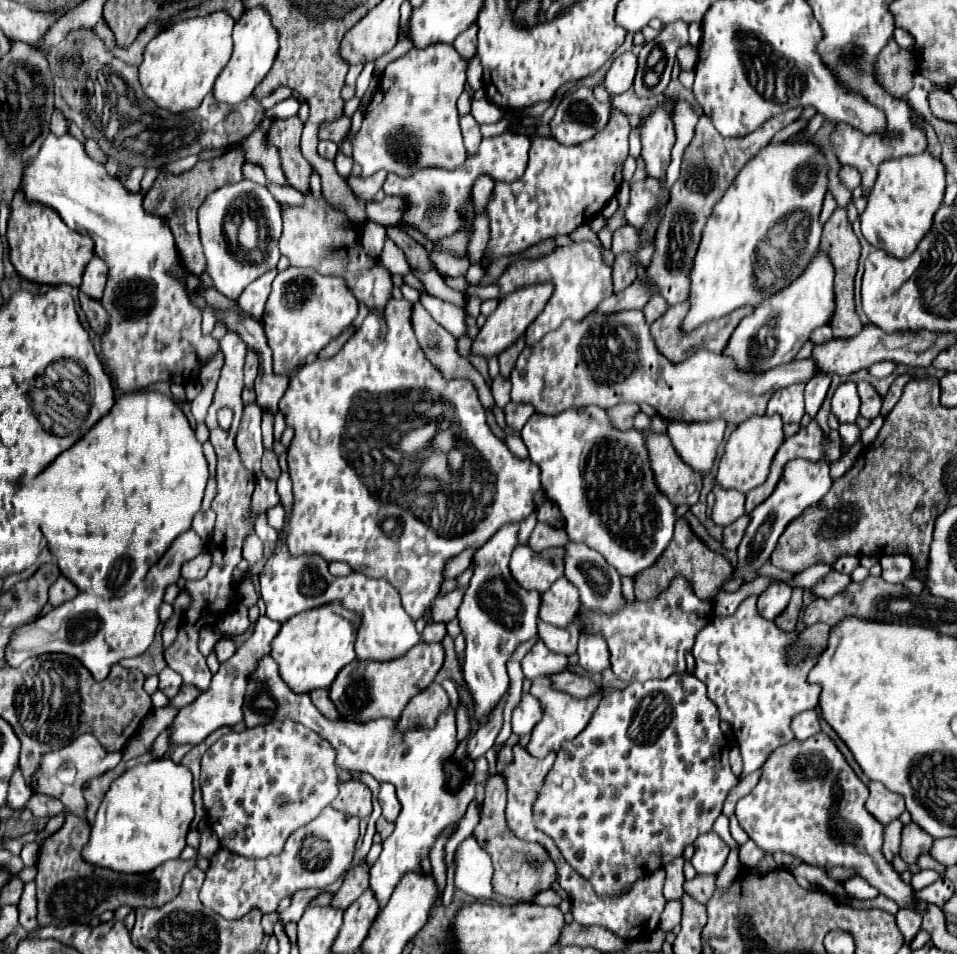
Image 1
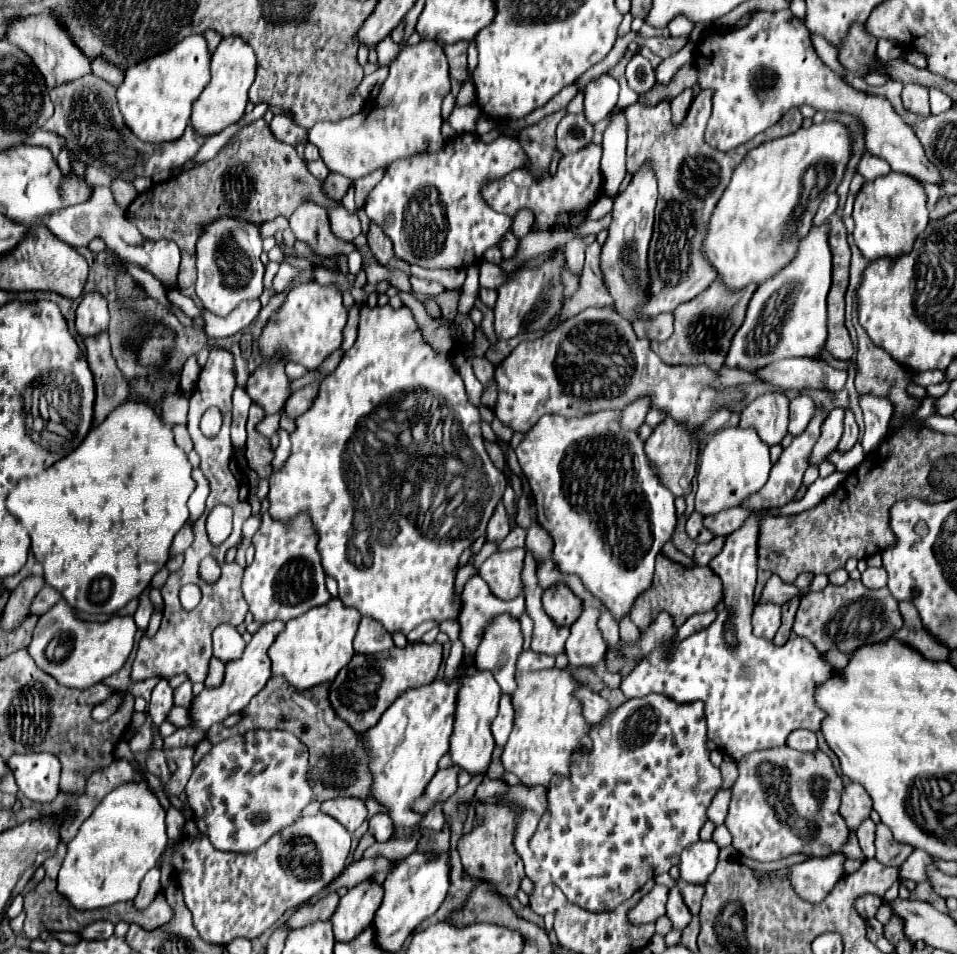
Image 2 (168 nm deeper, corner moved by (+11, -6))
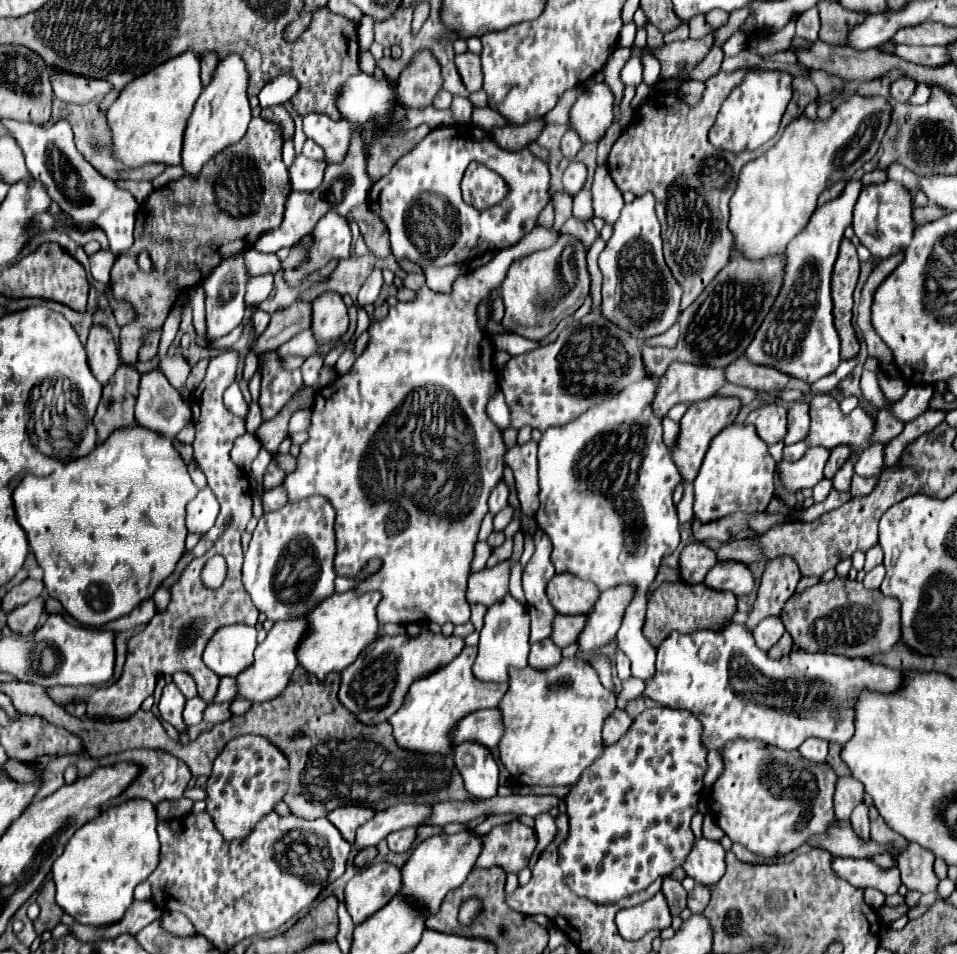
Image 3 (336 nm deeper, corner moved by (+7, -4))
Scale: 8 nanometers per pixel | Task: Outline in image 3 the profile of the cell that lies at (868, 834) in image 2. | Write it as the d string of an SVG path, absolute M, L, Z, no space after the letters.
M863 803L859 807L855 807L855 811L851 815L851 827L859 839L863 839L863 841L869 839L869 811Z

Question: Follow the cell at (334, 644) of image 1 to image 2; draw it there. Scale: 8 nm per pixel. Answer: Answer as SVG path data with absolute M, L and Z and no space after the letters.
M339 599L327 601L317 609L307 611L303 617L287 621L285 631L279 633L275 645L269 647L269 659L273 663L273 675L285 677L295 689L311 689L319 683L333 681L337 673L353 657L353 637L357 633L361 613L355 607L343 605Z

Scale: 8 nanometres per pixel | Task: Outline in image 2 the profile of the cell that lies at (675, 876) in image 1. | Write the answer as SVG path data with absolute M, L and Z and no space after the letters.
M655 885L651 893L647 893L627 915L627 919L633 925L645 925L655 923L661 915L665 915L665 903L667 903L669 889L663 885Z

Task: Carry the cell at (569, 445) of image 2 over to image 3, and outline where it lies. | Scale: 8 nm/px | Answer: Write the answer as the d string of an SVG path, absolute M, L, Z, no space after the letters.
M645 379L645 381L639 381L639 383L633 383L631 387L625 387L615 399L609 399L607 403L599 403L595 407L591 407L591 411L585 411L579 419L563 425L563 427L551 427L543 433L541 441L539 441L539 501L541 501L541 507L535 515L535 521L539 523L539 527L549 535L551 543L553 543L553 553L551 553L551 561L555 565L555 571L561 575L561 573L571 573L583 581L591 581L597 585L599 591L605 591L605 589L611 589L611 587L619 587L619 585L633 585L635 587L635 595L631 599L631 603L627 605L625 609L625 615L623 615L623 623L621 623L621 629L617 631L617 647L621 651L627 653L627 657L631 659L631 671L635 677L639 679L647 679L655 673L655 647L651 647L651 643L647 643L645 635L641 633L641 627L643 627L643 619L645 619L645 605L647 605L647 591L651 587L651 583L655 581L657 577L657 569L661 565L661 559L669 553L673 553L679 545L679 519L677 519L677 509L673 505L673 491L675 487L681 483L681 475L669 455L669 449L667 445L663 443L661 439L661 419L655 419L655 415L651 415L651 399L655 397L655 381L653 379Z

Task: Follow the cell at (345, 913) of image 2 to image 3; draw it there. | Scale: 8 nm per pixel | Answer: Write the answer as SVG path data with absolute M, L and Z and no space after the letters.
M371 863L345 887L345 907L355 925L387 905L401 887L401 873L389 863Z

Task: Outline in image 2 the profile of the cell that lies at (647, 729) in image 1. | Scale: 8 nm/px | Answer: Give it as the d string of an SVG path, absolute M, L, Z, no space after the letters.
M651 693L649 697L637 697L637 699L629 699L627 703L623 703L621 707L617 707L615 711L609 713L611 717L607 717L607 721L601 721L599 725L591 727L591 741L593 741L593 749L589 753L577 753L573 757L571 763L571 775L569 777L555 777L553 785L549 789L549 809L543 815L533 839L531 839L531 849L535 851L541 869L547 871L553 879L553 883L565 893L565 897L573 903L577 903L579 907L587 909L587 911L611 911L617 905L621 905L623 901L631 899L635 891L639 891L649 879L653 879L659 873L667 873L671 867L675 867L679 863L679 855L681 851L699 841L699 829L703 827L703 823L707 821L707 807L711 803L711 799L715 797L719 785L721 785L721 773L719 769L709 761L709 747L707 747L707 729L705 729L705 713L703 713L703 703L695 701L695 703L685 703L679 705L675 701L671 701L669 697L663 695L655 695Z

